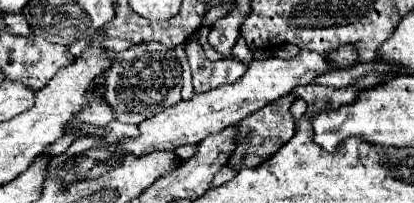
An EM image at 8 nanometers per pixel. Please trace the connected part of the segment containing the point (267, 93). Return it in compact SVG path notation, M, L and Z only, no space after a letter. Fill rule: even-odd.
M341 45L339 49L335 49L335 53L331 53L331 57L323 57L323 55L311 53L311 51L301 51L299 55L291 57L291 59L269 57L269 59L261 59L261 61L251 61L249 69L243 73L243 77L239 77L239 81L235 81L231 85L221 85L219 89L211 89L207 93L199 93L191 101L179 101L177 105L161 111L159 115L139 123L141 135L137 139L123 139L123 141L119 141L117 147L125 149L129 153L135 153L135 155L147 155L147 153L153 153L159 149L173 151L187 143L197 145L205 137L219 133L221 129L225 129L229 125L239 123L243 117L259 111L267 103L289 95L291 89L295 89L299 85L315 83L315 79L329 73L333 69L333 65L339 69L347 69L347 67L355 65L357 61L359 61L359 55L355 53L355 45Z

